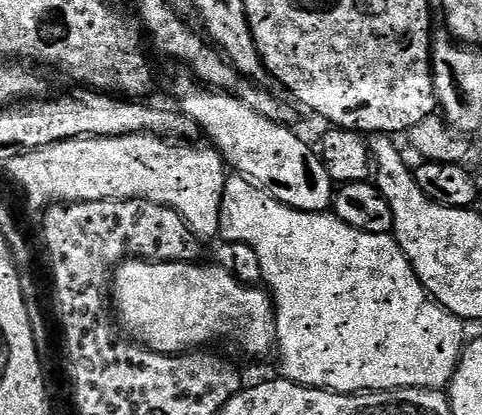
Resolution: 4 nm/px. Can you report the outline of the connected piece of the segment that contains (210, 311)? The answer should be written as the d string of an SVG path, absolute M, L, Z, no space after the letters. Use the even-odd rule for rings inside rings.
M131 259L122 263L114 270L111 280L111 303L120 326L140 346L158 351L160 355L189 353L200 348L197 347L200 343L213 343L216 339L237 339L238 345L249 355L272 352L277 341L277 324L270 292L260 286L248 287L240 283L224 265L200 267L199 264L197 261L163 263L147 259Z

